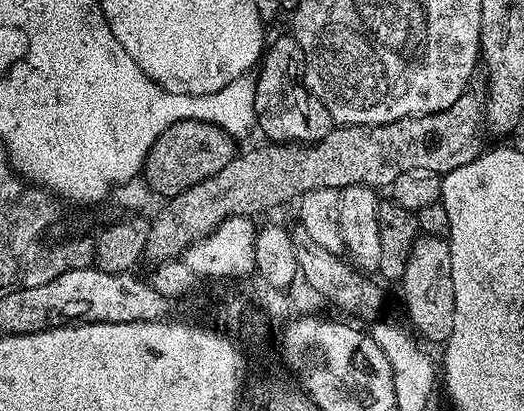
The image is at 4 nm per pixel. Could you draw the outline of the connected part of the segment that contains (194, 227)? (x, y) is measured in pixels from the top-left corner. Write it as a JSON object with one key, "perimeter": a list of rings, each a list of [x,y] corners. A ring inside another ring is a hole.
{"perimeter":[[[483,78],[472,79],[469,90],[461,94],[461,98],[457,98],[457,102],[453,102],[453,106],[449,106],[440,112],[434,112],[428,116],[406,116],[400,120],[394,120],[388,124],[348,124],[346,126],[332,127],[331,132],[325,138],[321,138],[317,142],[310,143],[308,146],[284,146],[278,142],[264,143],[264,148],[255,148],[252,152],[236,155],[235,159],[229,162],[229,166],[225,166],[225,170],[217,170],[217,174],[213,174],[209,178],[205,178],[205,182],[197,182],[193,186],[186,188],[181,194],[170,197],[166,201],[167,204],[160,210],[156,216],[150,217],[151,229],[149,230],[149,242],[147,243],[147,252],[155,255],[155,258],[175,258],[183,253],[188,246],[201,236],[208,236],[216,226],[221,222],[225,222],[230,216],[254,217],[254,212],[263,212],[266,208],[275,208],[278,204],[287,204],[298,201],[307,192],[313,190],[325,190],[333,188],[342,190],[353,186],[354,184],[363,184],[367,188],[376,190],[390,189],[391,183],[397,178],[401,178],[401,174],[406,172],[434,172],[436,174],[446,174],[457,170],[457,166],[465,166],[469,162],[473,162],[485,150],[483,144],[483,132],[485,133],[485,101],[487,99],[487,81]]]}

